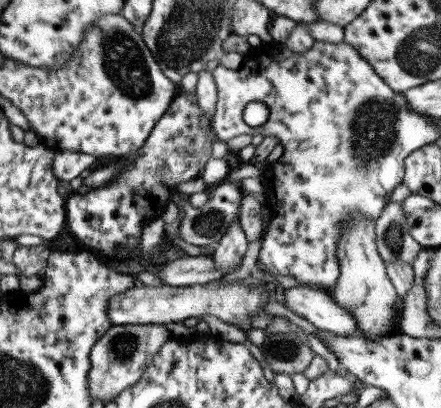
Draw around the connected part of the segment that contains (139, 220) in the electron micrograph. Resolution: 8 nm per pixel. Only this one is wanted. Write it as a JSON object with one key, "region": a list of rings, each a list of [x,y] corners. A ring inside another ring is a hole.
{"region":[[[180,93],[172,99],[168,110],[163,117],[154,125],[152,133],[148,136],[146,144],[137,151],[137,158],[130,162],[126,161],[117,174],[117,182],[104,185],[98,189],[92,188],[87,193],[71,193],[66,197],[66,223],[75,237],[83,241],[85,246],[101,252],[103,256],[109,256],[120,260],[124,256],[130,256],[138,250],[142,229],[151,219],[159,218],[164,207],[176,198],[178,184],[182,181],[199,178],[206,168],[208,158],[213,156],[212,146],[216,142],[215,135],[211,130],[211,123],[207,129],[202,126],[205,118],[203,110],[197,103],[196,93]]]}

